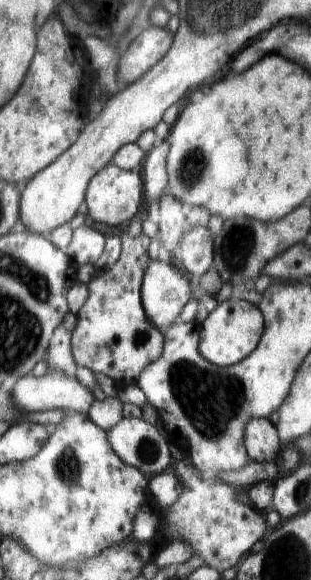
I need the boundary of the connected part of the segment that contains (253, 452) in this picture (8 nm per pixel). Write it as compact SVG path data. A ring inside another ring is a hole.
M250 419L246 423L245 447L248 449L249 460L264 463L274 461L281 446L276 425L268 419Z

